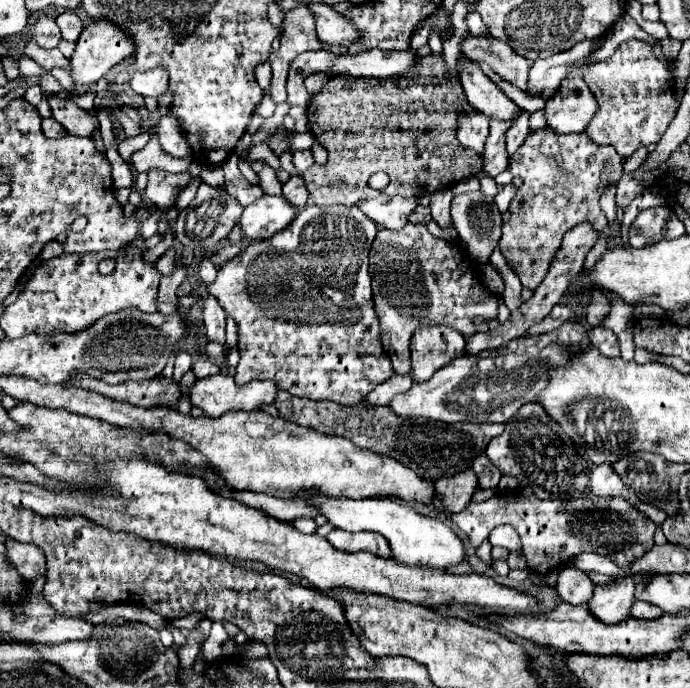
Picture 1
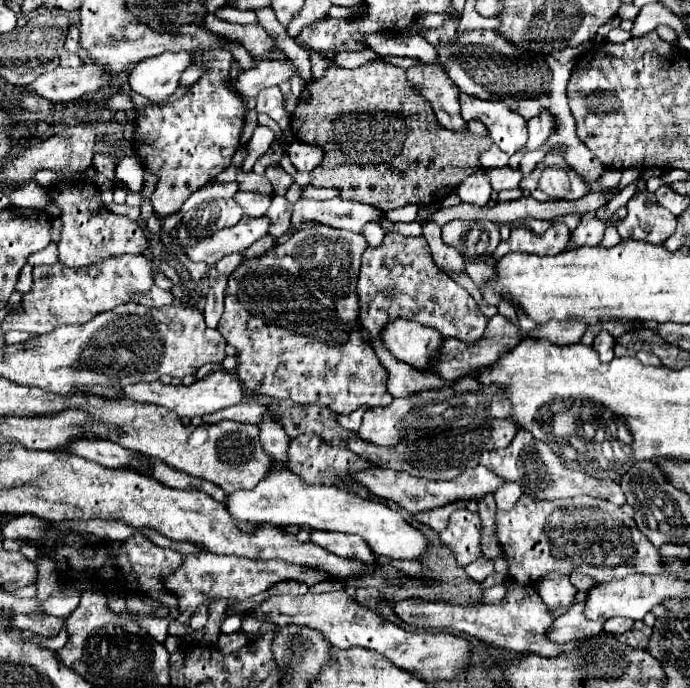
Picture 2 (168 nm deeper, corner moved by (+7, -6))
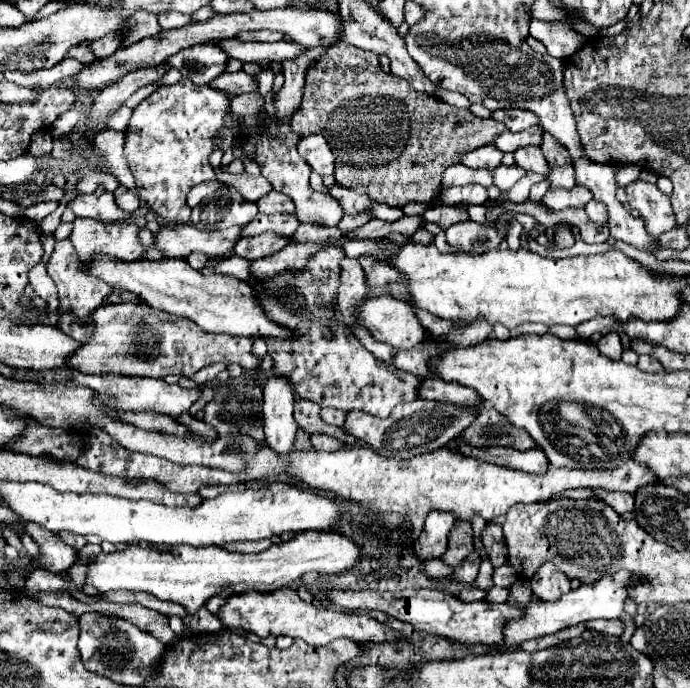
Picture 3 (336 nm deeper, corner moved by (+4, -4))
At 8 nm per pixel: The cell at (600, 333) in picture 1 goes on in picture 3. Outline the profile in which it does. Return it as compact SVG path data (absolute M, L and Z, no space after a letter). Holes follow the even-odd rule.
M608 332L606 336L602 336L598 342L596 342L598 350L610 358L610 360L620 360L620 354L622 354L622 342L620 342L620 336L616 332Z

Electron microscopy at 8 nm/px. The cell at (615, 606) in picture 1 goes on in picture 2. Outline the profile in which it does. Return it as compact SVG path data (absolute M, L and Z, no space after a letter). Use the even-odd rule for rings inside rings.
M577 602L577 604L573 604L569 608L567 614L559 616L551 624L551 628L547 632L547 638L551 642L555 642L555 644L567 644L567 642L573 642L573 640L581 640L581 638L601 634L603 624L605 624L605 618L599 618L597 622L587 620L581 614L581 602Z

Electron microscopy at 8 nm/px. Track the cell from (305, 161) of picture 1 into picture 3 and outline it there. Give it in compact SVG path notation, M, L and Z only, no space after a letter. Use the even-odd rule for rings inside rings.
M322 134L300 138L296 148L300 156L310 164L310 168L316 170L320 176L328 176L334 172L334 154Z

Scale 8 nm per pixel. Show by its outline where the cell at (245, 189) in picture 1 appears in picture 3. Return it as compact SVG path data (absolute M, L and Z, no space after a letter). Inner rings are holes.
M276 190L262 196L256 204L258 204L260 212L264 212L264 214L274 214L274 212L290 212L290 214L294 214L292 200L288 196L284 196L284 194L276 192Z

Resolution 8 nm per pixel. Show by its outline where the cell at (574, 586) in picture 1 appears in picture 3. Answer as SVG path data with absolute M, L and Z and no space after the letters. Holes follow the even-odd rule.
M548 562L534 574L530 586L534 596L540 600L560 600L564 592L570 592L570 578Z

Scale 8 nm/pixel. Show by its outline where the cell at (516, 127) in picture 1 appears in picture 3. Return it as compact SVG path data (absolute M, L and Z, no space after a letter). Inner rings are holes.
M488 144L488 146L482 146L482 148L476 148L468 154L462 156L462 164L470 166L470 168L488 168L488 170L494 170L502 164L502 156L504 152L500 152L494 144Z

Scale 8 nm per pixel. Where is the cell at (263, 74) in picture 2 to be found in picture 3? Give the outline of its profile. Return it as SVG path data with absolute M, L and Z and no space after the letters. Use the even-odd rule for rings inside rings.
M238 70L234 74L220 74L216 80L212 80L210 86L216 88L216 90L222 90L222 92L246 94L246 92L256 92L258 90L258 78L254 74Z

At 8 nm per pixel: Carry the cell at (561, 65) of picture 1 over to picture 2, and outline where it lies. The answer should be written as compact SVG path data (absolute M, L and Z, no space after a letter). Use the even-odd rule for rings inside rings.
M521 100L519 104L515 104L517 106L517 114L521 114L525 120L531 120L531 118L535 118L537 114L541 114L541 106L539 106L539 102L531 102L531 100Z

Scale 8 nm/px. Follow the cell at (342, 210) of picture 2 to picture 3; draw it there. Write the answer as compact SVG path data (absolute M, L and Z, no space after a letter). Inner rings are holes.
M262 118L256 126L246 130L246 154L250 160L260 164L262 176L274 186L276 192L282 192L290 196L296 204L296 218L300 222L320 222L326 226L338 226L338 222L344 218L344 208L340 202L324 192L314 192L309 182L311 168L302 160L302 156L296 150L296 142L300 140L298 134L292 132L290 124L278 124L270 118Z

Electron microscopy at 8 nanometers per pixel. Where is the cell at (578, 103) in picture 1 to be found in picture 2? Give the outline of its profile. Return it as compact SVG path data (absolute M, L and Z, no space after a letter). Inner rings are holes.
M541 112L537 118L527 122L529 128L529 140L527 140L527 150L535 150L541 144L545 144L545 138L553 132L553 116L549 112Z

